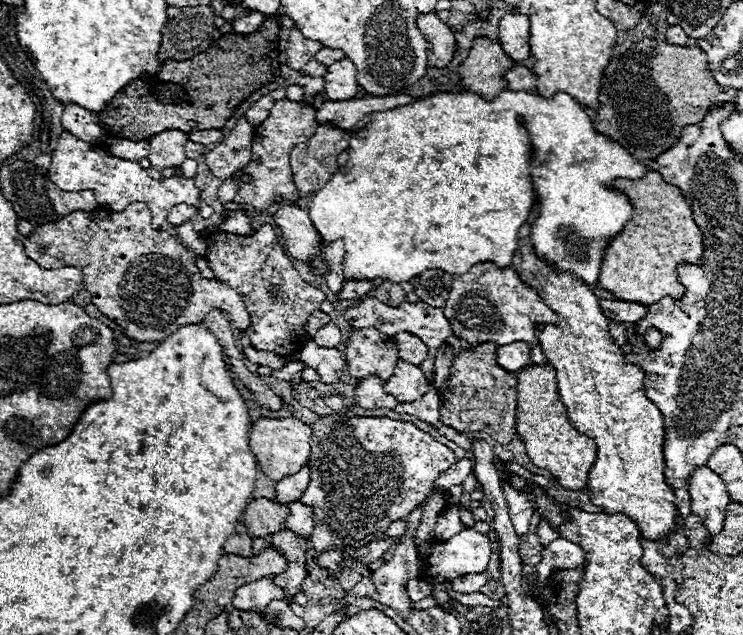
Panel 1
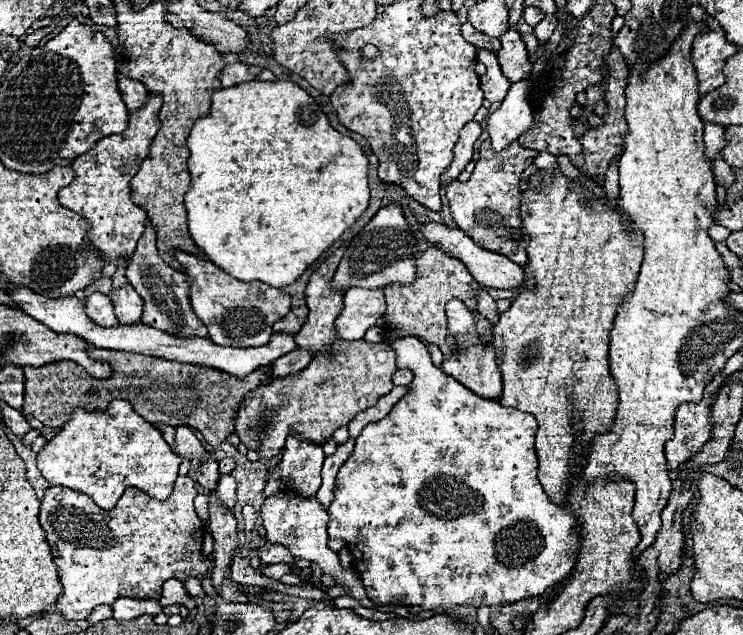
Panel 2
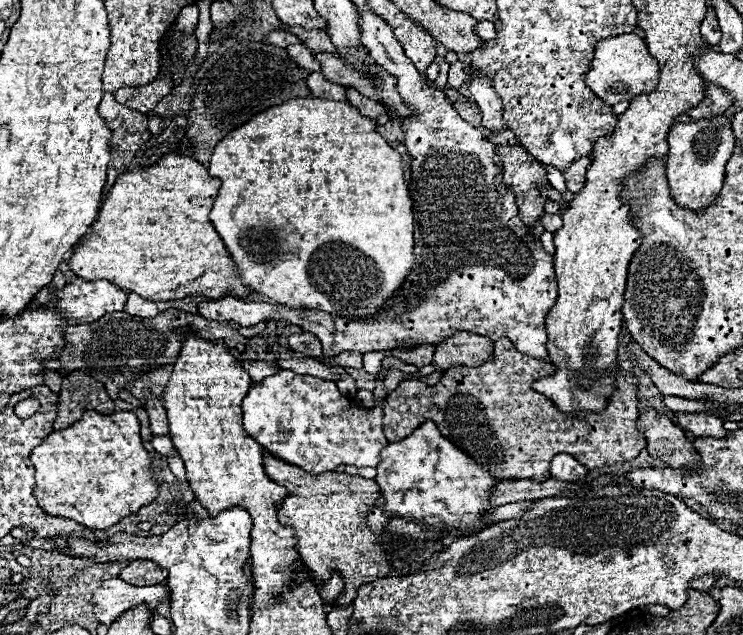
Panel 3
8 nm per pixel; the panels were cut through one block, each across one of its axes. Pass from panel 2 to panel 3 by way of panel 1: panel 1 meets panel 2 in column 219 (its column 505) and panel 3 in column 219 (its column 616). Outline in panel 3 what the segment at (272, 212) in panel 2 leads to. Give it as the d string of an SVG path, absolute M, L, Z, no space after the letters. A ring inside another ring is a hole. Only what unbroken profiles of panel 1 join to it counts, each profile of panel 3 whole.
M296 98L280 106L268 108L218 142L218 146L214 148L208 172L210 176L222 180L220 194L216 196L210 212L214 228L218 230L228 252L238 264L242 282L254 292L264 294L274 302L280 302L292 308L314 308L322 312L332 312L342 318L366 318L378 312L382 306L386 306L388 300L398 292L398 288L402 288L406 274L414 270L414 264L416 264L414 238L412 238L414 212L412 212L408 186L404 182L402 156L376 132L376 124L366 116L360 116L358 108L350 106L348 102L334 102L334 100L322 100L322 98Z

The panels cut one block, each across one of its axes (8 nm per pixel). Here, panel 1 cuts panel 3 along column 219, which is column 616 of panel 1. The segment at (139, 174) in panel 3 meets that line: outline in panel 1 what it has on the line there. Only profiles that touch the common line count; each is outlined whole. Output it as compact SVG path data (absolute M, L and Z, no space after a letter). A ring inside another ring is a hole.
M656 170L646 172L646 176L638 180L618 178L614 180L614 188L624 196L630 196L634 212L622 232L606 246L596 286L608 290L618 300L640 302L646 306L660 302L664 296L676 300L682 298L684 286L678 282L676 266L680 262L694 264L704 252L702 234L692 220L692 210L684 202L682 192L664 182Z

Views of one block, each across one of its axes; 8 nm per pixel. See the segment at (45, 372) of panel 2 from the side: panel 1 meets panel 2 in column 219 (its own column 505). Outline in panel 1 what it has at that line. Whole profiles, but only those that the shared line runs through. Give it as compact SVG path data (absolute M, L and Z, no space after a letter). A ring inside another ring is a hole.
M484 342L470 352L456 354L450 368L450 392L444 391L453 406L449 405L451 411L440 410L440 419L456 432L486 432L506 446L516 438L516 374L506 372L496 364L496 350L498 344Z

